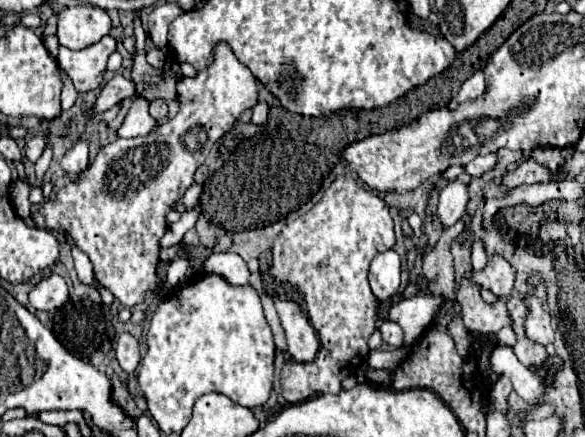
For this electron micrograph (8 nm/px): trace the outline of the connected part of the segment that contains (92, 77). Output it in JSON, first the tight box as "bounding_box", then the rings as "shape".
{"bounding_box":[58,36,114,92],"shape":[[[104,36],[100,42],[76,52],[68,50],[66,46],[60,46],[58,64],[62,70],[66,70],[78,92],[90,92],[100,88],[102,74],[106,72],[106,62],[112,52],[114,38]]]}

